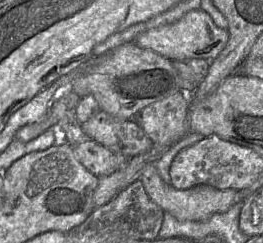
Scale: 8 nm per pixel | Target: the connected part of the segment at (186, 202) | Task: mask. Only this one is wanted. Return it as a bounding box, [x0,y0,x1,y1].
[139,164,240,221]

